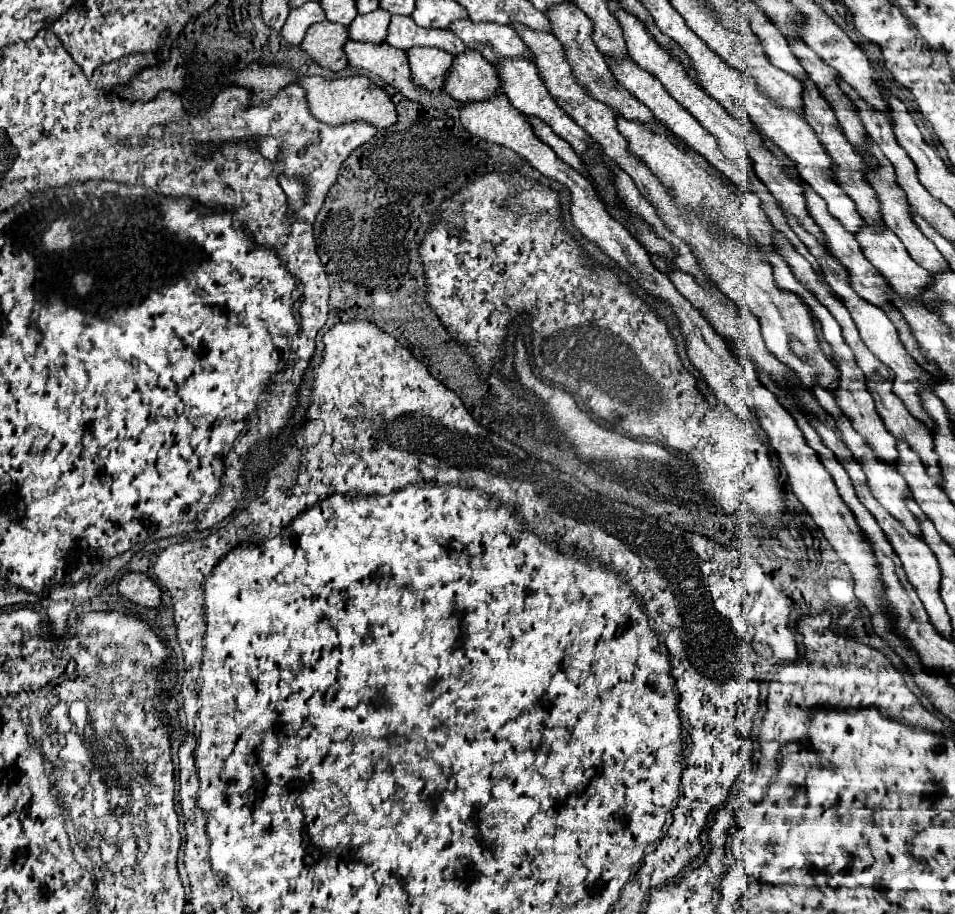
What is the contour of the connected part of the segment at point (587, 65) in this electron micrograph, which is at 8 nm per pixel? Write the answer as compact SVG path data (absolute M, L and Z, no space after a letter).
M560 4L558 8L550 8L550 12L546 14L550 16L550 22L554 24L554 36L562 42L566 54L568 54L568 60L574 68L574 74L576 78L580 80L580 84L584 84L584 88L598 100L610 104L614 110L618 110L626 120L634 120L634 122L640 122L640 124L652 124L652 122L658 122L656 116L650 112L650 108L646 104L642 104L636 96L632 96L618 80L616 76L612 74L612 70L608 68L606 60L604 60L604 54L596 48L594 40L592 40L592 32L594 32L594 24L590 18L586 18L582 14L582 10L578 10L574 4Z

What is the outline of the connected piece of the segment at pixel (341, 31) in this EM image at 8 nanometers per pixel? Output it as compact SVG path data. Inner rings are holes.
M324 20L308 28L306 38L300 46L314 62L336 72L348 66L348 60L344 54L344 44L348 40L350 36L346 26Z

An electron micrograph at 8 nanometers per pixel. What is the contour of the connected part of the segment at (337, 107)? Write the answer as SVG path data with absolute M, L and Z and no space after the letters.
M306 76L300 78L298 84L306 90L310 112L328 126L338 126L350 120L370 120L378 128L390 128L398 122L398 112L386 90L376 86L366 76L348 76L336 80L326 80L322 76Z

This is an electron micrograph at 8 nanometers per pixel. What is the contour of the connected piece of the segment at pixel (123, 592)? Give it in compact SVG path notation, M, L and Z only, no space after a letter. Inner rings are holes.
M128 572L118 582L118 594L134 604L156 608L160 604L160 588L140 572Z

